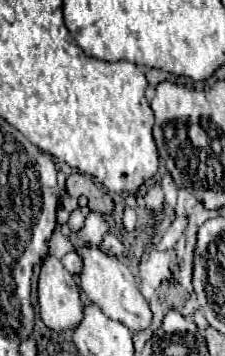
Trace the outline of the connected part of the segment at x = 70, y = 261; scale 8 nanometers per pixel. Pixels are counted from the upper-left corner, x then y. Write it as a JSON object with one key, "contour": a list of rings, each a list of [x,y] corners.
{"contour":[[[71,251],[67,253],[63,259],[61,259],[63,267],[71,273],[71,275],[81,275],[81,257],[77,251]]]}

